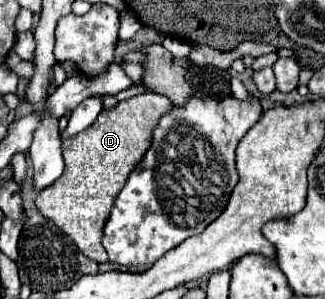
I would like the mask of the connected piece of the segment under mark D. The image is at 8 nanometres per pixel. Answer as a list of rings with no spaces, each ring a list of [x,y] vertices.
[[[154,91],[118,101],[114,109],[104,109],[94,125],[62,143],[66,169],[54,185],[36,197],[40,213],[54,221],[78,249],[96,263],[108,261],[106,249],[102,249],[102,225],[106,225],[106,217],[110,217],[110,205],[118,189],[126,183],[126,177],[134,171],[134,165],[142,161],[142,153],[150,147],[154,125],[158,125],[160,117],[170,113],[170,109],[172,103]]]

